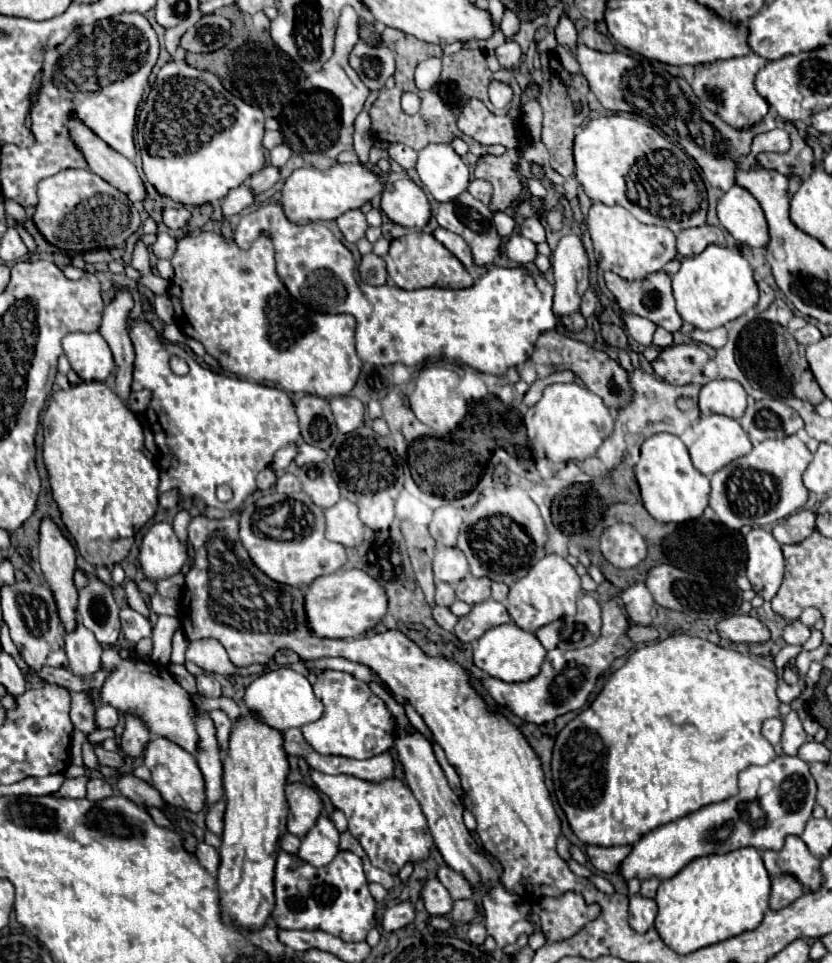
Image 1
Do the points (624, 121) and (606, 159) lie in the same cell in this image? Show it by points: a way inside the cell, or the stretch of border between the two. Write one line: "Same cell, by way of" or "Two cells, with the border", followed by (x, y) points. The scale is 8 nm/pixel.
Same cell, by way of (624, 141)

